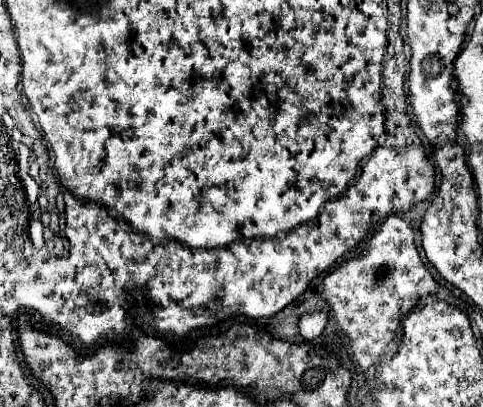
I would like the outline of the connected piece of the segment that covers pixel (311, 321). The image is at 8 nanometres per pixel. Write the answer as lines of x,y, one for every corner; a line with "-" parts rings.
325,311
307,313
299,319
299,333
305,341
313,341
323,333
325,325
327,325
327,313

